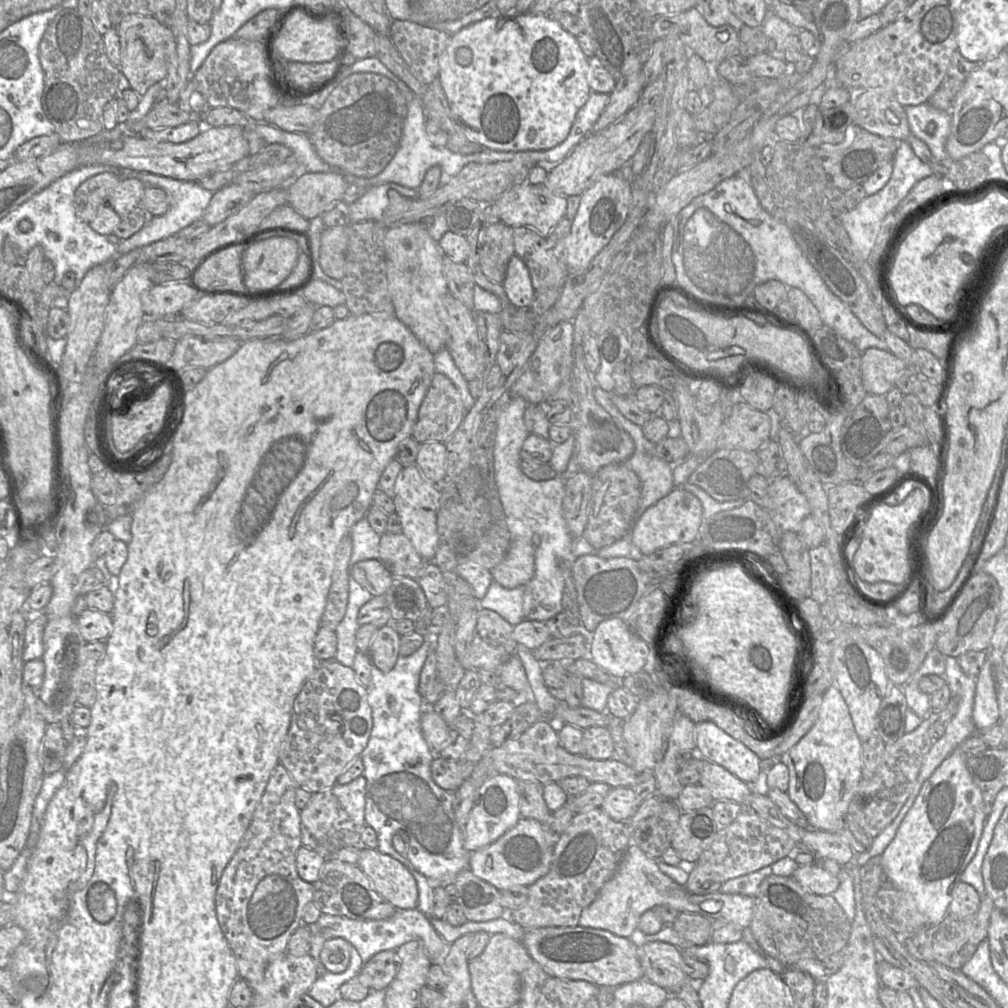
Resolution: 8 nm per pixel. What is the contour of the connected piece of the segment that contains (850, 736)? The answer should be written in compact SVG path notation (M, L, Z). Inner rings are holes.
M831 685L822 695L813 727L780 757L789 770L787 794L812 828L827 832L837 832L842 828L850 801L862 779L861 746L848 706L838 687Z

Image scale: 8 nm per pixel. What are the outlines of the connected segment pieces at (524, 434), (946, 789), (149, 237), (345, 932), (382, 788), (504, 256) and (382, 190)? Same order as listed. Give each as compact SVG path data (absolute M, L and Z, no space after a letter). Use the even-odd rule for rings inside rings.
M522 397L507 398L499 405L494 444L494 472L512 540L527 539L535 550L534 577L524 587L513 589L506 589L492 581L484 598L478 601L478 609L495 611L513 627L524 619L546 622L562 611L563 565L571 567L576 558L595 554L604 559L628 557L639 561L643 557L632 543L630 530L623 538L600 550L594 549L583 537L574 539L571 536L563 516L562 503L565 496L565 480L580 471L577 457L573 454L575 433L564 443L553 447L549 465L557 473L556 477L534 481L522 472L520 453L524 441L530 434L524 422L524 413L528 405Z
M958 747L935 769L923 783L893 840L881 854L884 874L893 882L893 889L912 895L918 910L926 919L926 925L935 925L947 915L951 890L960 882L962 872L972 860L986 820L982 794L967 769L966 757Z
M118 170L119 177L133 177L139 179L145 186L162 188L170 196L170 208L164 215L149 216L146 224L130 238L123 240L118 246L118 255L128 253L134 249L141 249L144 246L176 235L180 230L202 218L208 207L213 192L203 188L196 181L184 181L170 177L160 176L149 172L133 170Z
M418 908L396 909L394 915L381 920L354 920L345 916L321 914L318 920L311 925L311 942L309 955L313 958L318 969L321 964L320 952L324 943L332 938L346 939L359 952L363 963L367 962L376 953L383 950L396 950L404 943L411 940L420 940L425 951L433 962L441 962L447 955L451 944L445 942L430 922L430 916L422 913Z
M425 635L421 647L407 657L399 656L391 671L384 674L372 664L371 680L367 689L367 701L372 710L372 730L367 746L360 758L366 779L366 799L364 818L372 827L378 839L377 850L402 863L408 870L413 866L434 884L454 883L456 875L468 868L470 852L463 847L463 831L457 824L453 812L454 793L439 787L431 775L431 763L435 754L429 748L421 730L421 715L424 698L418 692L419 677L428 654L434 650L434 638ZM405 833L409 837L407 857L400 855L392 845L394 835Z
M502 222L489 225L480 251L480 268L492 282L502 284L508 263L515 255L512 228Z
M383 183L371 186L366 193L349 205L350 223L366 220L381 221L382 215L389 205L388 191L396 190L402 196L417 197L417 190L397 183Z

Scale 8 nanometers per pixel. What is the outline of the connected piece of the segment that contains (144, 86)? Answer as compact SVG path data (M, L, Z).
M139 14L125 16L116 29L120 41L120 72L129 81L131 89L141 97L152 85L164 82L167 76L166 48L171 43L172 31L154 16Z

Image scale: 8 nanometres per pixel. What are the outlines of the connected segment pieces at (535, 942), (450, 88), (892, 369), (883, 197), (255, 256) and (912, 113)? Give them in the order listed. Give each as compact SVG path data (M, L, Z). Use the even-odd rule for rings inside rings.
M543 927L526 930L522 943L531 958L554 977L615 986L644 978L638 947L629 939L591 927Z
M523 13L488 17L475 22L451 36L439 60L438 78L447 97L455 121L462 127L465 135L479 143L484 149L502 152L523 152L549 150L561 144L568 137L576 114L587 102L590 93L590 65L576 36L566 31L556 18L548 14Z
M866 349L860 364L864 389L868 394L886 395L906 367L906 363L890 350Z
M899 141L893 157L893 171L887 184L875 194L867 195L854 209L846 210L839 218L849 235L853 248L863 260L869 259L885 216L894 212L900 201L906 197L917 182L931 175L933 175L933 171L930 166L917 157L909 143Z
M273 236L251 243L243 256L247 286L261 291L285 281L297 257L298 244L292 237Z
M929 102L906 106L911 132L924 141L938 162L949 162L945 143L951 129L951 111L936 109Z

